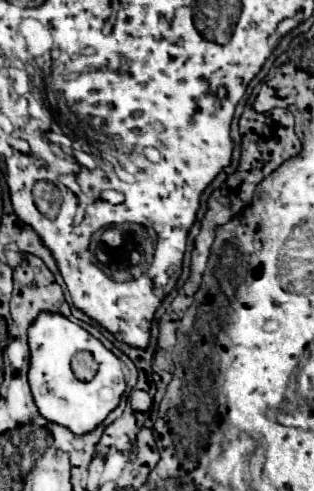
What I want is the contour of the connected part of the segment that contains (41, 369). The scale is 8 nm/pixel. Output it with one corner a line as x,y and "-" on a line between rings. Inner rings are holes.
42,312
34,324
28,328
28,346
30,346
30,370
28,382
32,388
32,396
38,412
54,424
68,428
72,434
88,434
120,404
126,382
122,372
122,362
102,346
94,336
90,336
84,328
70,322
60,314
-
88,350
94,354
98,362
98,372
92,382
80,382
70,370
70,360
76,352

